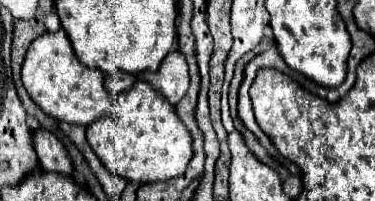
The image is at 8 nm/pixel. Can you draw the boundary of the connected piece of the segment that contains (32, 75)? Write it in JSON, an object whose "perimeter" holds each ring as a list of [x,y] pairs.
{"perimeter":[[[65,30],[45,32],[39,38],[35,38],[27,50],[21,74],[29,96],[47,116],[69,124],[87,126],[99,120],[101,116],[113,112],[115,96],[107,92],[103,72],[91,70],[77,60]]]}

